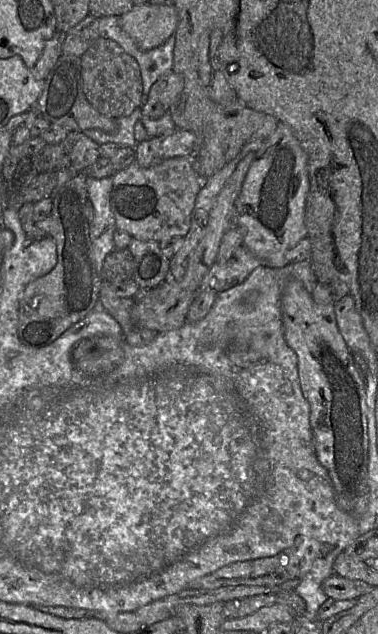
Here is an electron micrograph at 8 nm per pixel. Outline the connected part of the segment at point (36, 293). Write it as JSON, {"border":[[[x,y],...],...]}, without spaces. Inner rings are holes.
{"border":[[[78,173],[61,189],[55,189],[52,193],[52,226],[48,236],[51,236],[57,245],[57,264],[49,274],[27,284],[22,294],[20,294],[18,337],[26,346],[43,347],[51,344],[71,326],[90,313],[99,301],[103,280],[96,270],[90,236],[92,211],[86,180],[87,176],[84,173]]]}

